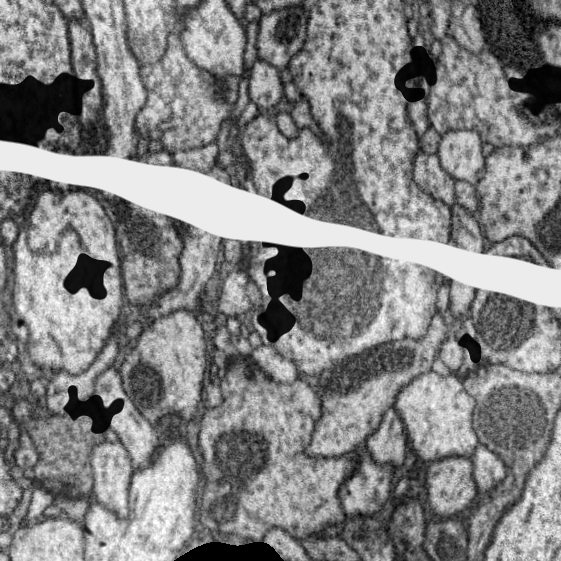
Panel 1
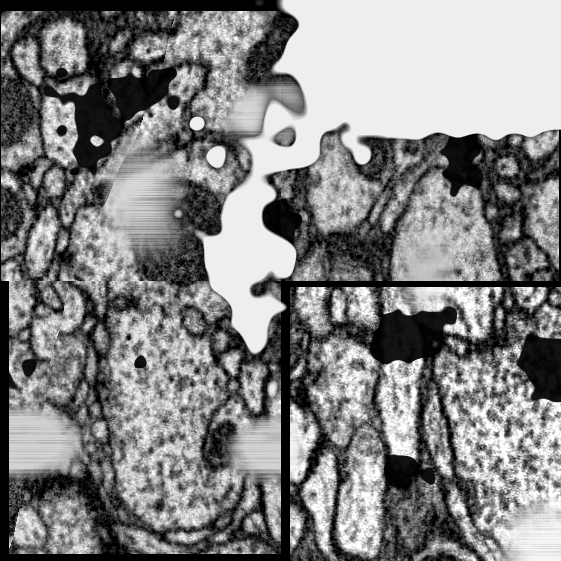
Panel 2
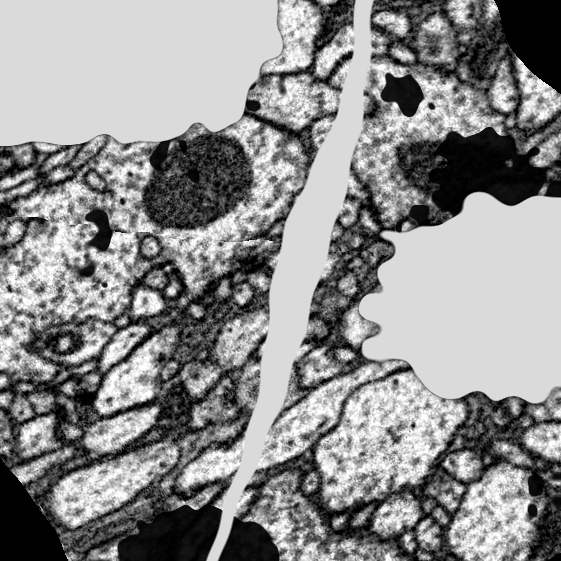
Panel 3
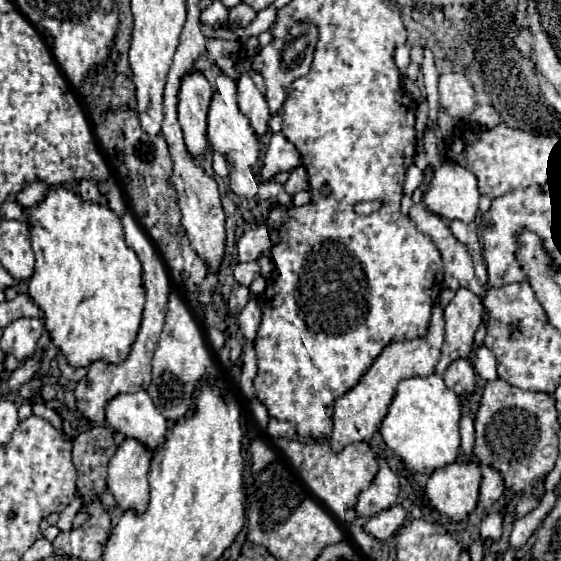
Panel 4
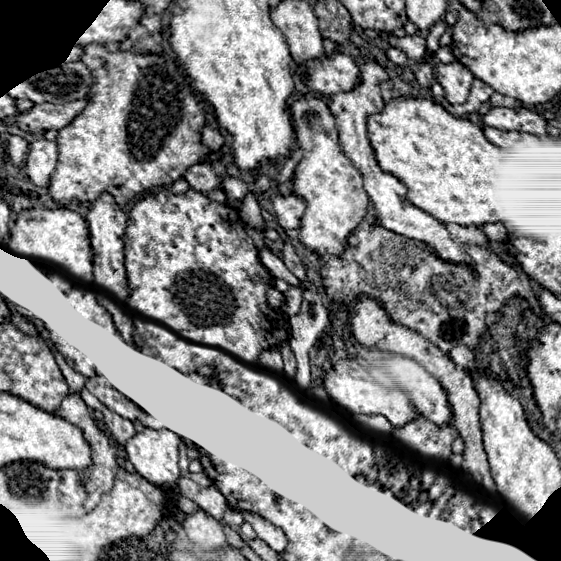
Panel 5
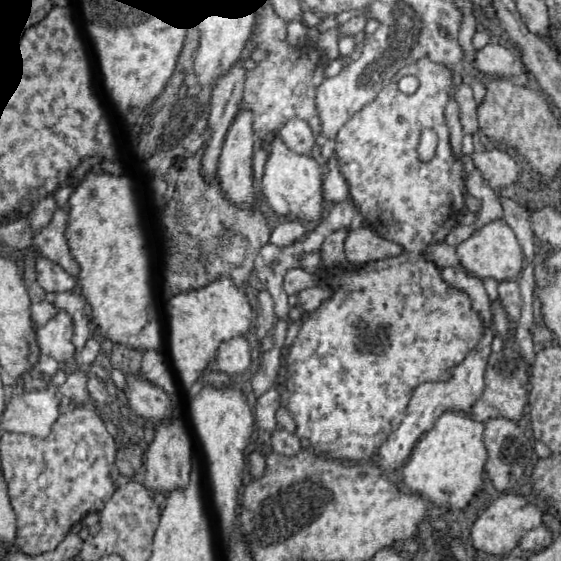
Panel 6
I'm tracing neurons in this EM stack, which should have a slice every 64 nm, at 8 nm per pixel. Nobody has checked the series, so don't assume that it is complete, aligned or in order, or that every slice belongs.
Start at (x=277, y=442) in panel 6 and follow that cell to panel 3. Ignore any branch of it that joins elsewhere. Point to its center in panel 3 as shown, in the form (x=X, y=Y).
(x=346, y=212)

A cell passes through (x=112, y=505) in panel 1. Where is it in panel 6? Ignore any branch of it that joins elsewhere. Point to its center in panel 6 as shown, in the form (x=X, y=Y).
(x=168, y=458)

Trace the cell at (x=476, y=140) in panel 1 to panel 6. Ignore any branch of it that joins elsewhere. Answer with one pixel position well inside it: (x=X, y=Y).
(x=494, y=253)

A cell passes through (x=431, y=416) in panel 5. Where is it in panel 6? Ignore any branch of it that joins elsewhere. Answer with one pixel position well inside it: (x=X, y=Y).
(x=240, y=140)

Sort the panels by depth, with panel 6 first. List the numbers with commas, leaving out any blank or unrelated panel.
6, 5, 4, 3, 2, 1

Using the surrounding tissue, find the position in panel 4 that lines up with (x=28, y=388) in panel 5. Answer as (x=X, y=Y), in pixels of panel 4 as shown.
(x=529, y=315)

